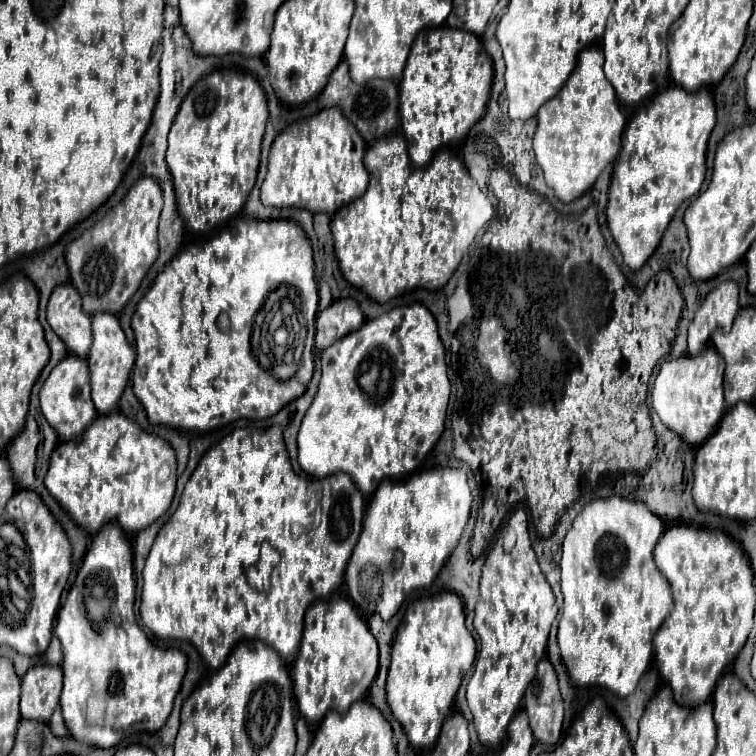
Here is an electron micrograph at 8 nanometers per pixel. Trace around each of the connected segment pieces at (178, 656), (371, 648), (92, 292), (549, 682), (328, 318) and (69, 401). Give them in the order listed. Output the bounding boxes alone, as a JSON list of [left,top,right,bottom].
[[56,521,188,749],[292,597,378,723],[66,177,162,315],[524,659,564,745],[314,299,364,351],[40,353,96,441]]

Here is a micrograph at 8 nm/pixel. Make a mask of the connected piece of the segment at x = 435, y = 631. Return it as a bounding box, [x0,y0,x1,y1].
[386,591,476,747]

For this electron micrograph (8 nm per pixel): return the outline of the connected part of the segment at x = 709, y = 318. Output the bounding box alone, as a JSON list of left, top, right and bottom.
[688,281,738,355]

